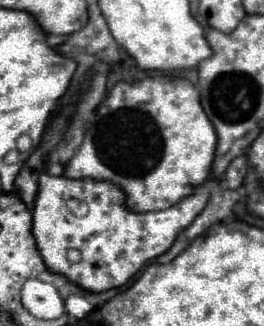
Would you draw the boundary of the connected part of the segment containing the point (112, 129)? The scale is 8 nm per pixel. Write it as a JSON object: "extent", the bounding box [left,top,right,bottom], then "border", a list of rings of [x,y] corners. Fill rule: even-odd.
{"extent":[65,77,217,211],"border":[[[145,77],[135,83],[117,83],[109,91],[85,133],[81,149],[65,165],[65,175],[71,179],[93,177],[113,181],[125,191],[131,211],[159,211],[189,197],[195,187],[211,179],[215,147],[217,133],[201,107],[199,91],[179,77]]]}

